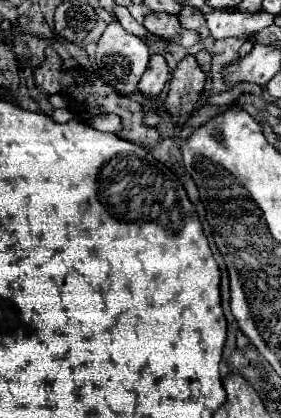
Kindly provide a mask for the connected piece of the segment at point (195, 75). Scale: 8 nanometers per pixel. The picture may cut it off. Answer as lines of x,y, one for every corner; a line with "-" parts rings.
188,54
184,60
178,62
176,70
172,72
170,92
166,100
166,104
172,108
170,110
172,118
180,116
184,120
190,114
190,110
198,106
204,80
206,80
206,74
202,72
202,68
198,66
192,54

